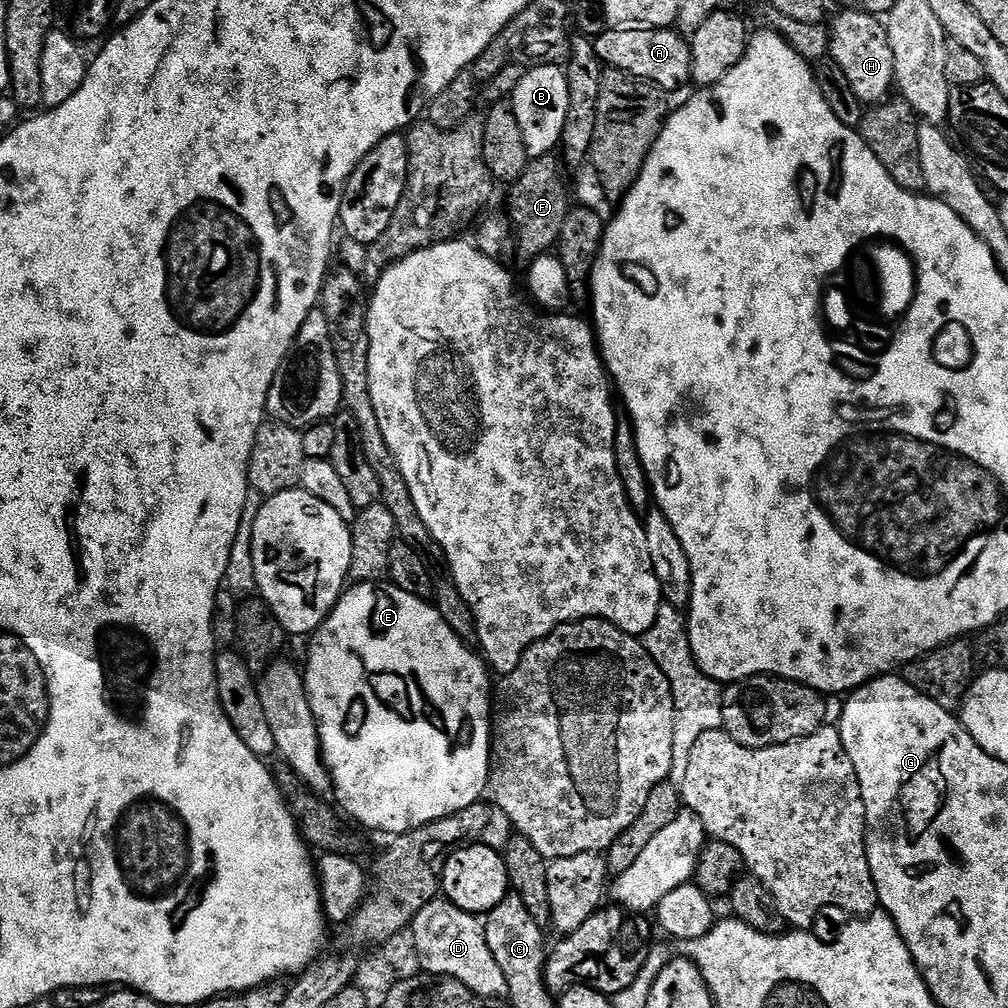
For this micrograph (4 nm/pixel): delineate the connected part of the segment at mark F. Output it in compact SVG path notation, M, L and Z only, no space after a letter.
M549 154L529 159L525 173L507 189L509 192L506 220L510 225L514 244L516 240L516 252L524 262L531 262L539 256L551 253L560 243L562 222L566 222L566 214L570 211L570 188L564 185L563 171L565 172L565 169L559 155Z

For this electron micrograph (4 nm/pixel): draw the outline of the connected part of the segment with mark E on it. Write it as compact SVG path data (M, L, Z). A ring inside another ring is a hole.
M369 582L369 583L353 583L341 595L340 601L332 607L331 614L325 618L316 629L311 637L312 645L308 648L308 668L306 667L306 683L308 685L308 697L310 698L310 706L314 710L314 718L318 726L318 734L320 735L320 753L324 756L324 765L328 767L328 771L332 778L331 791L336 792L336 800L361 824L364 828L373 828L376 832L388 832L387 834L399 834L401 832L409 832L415 828L426 826L430 822L438 822L438 818L446 818L446 814L458 814L458 810L466 810L466 806L477 803L481 799L480 796L485 795L488 788L488 773L492 763L492 709L494 707L493 697L490 695L490 684L488 688L489 669L486 667L485 661L481 659L475 651L471 652L469 645L460 639L458 634L454 634L454 630L446 622L446 618L442 618L442 614L437 610L435 603L419 600L410 594L406 594L406 590L397 588L391 582Z

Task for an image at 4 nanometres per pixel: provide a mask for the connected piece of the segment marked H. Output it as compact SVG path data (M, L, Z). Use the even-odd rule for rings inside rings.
M843 9L830 22L830 57L845 74L850 89L864 106L875 106L889 99L896 83L894 53L890 48L885 23L873 13Z

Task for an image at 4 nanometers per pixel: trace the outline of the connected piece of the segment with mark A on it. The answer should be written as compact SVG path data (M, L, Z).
M675 27L666 28L614 28L595 37L597 56L604 66L617 68L631 76L637 76L648 84L663 88L673 94L692 79L692 46L676 33Z

